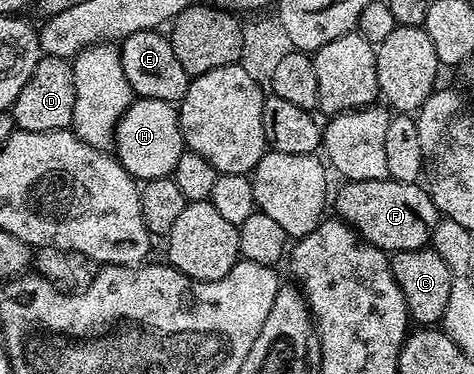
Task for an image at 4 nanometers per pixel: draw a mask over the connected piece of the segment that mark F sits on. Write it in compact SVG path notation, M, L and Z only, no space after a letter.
M350 180L334 192L335 215L366 242L386 253L429 247L438 219L437 208L427 187L419 183L386 180Z

